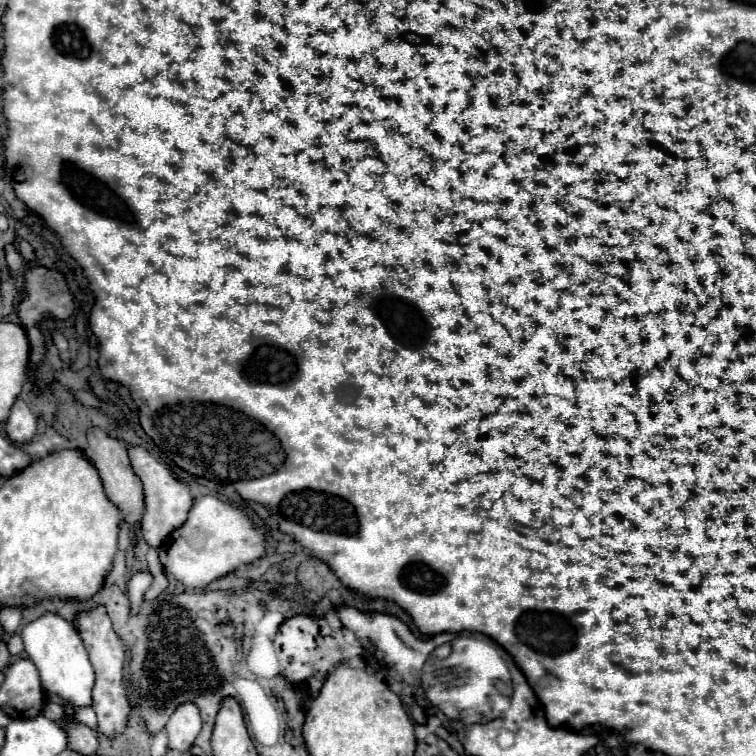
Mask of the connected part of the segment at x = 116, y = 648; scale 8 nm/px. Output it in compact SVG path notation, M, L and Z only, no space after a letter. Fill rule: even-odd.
M96 607L90 613L82 613L78 617L78 629L84 629L84 645L90 655L90 663L96 671L96 685L94 685L94 711L98 715L98 731L116 737L126 727L126 717L130 715L130 703L124 691L122 681L122 665L124 665L124 645L120 643L118 635L112 629L110 617L106 615L104 607Z

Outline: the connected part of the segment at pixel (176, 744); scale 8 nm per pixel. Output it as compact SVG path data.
M192 703L178 707L172 719L166 723L168 747L178 753L188 753L200 733L200 727L202 727L200 713L196 711L196 707L192 707Z

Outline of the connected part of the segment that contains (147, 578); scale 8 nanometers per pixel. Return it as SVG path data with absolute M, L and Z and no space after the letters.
M138 571L132 575L128 583L128 599L130 599L130 615L140 613L140 603L142 603L142 593L148 589L152 583L152 575L148 571Z

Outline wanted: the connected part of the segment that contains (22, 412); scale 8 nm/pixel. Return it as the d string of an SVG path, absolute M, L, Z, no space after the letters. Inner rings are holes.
M16 399L16 403L10 409L6 433L14 443L28 443L36 435L36 417L28 409L28 405L20 399Z

